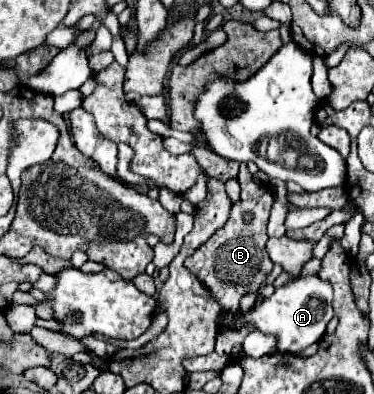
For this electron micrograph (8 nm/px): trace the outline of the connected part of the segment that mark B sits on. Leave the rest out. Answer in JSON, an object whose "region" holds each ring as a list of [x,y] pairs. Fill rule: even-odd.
{"region":[[[241,164],[237,180],[241,184],[241,200],[233,204],[227,224],[217,230],[193,256],[185,260],[185,266],[203,280],[203,284],[211,290],[211,296],[229,312],[239,308],[239,300],[245,292],[257,292],[259,286],[265,282],[265,276],[273,268],[273,262],[269,260],[269,254],[265,250],[265,242],[269,238],[269,210],[275,202],[273,190],[269,184],[257,184],[247,170],[247,164]],[[243,212],[253,212],[251,224],[243,222]]]}

